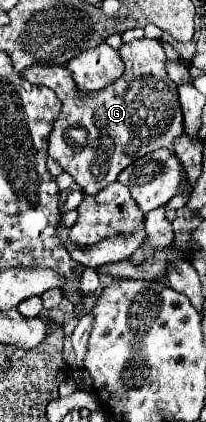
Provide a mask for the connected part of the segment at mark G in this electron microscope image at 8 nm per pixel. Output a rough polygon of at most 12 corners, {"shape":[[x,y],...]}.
{"shape":[[124,43],[94,95],[68,67],[26,81],[62,101],[48,155],[88,195],[184,133],[166,53]]}

